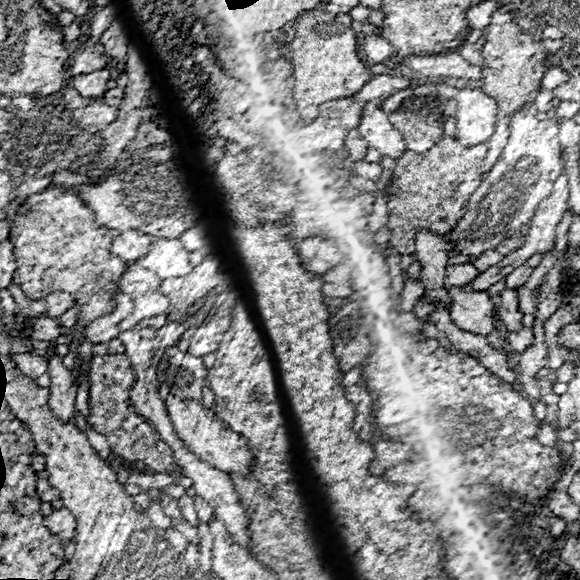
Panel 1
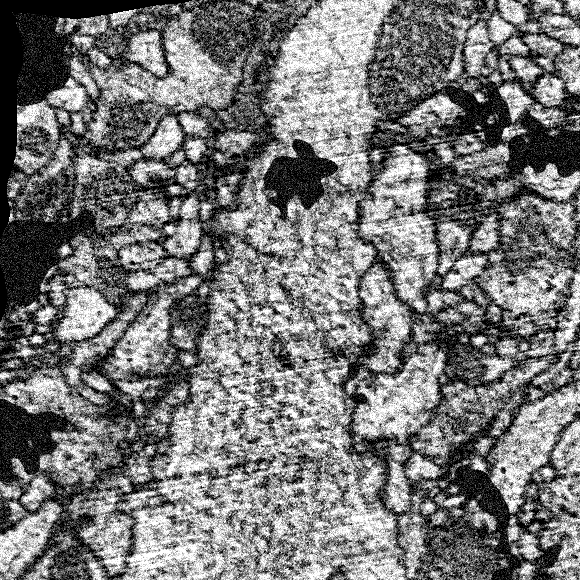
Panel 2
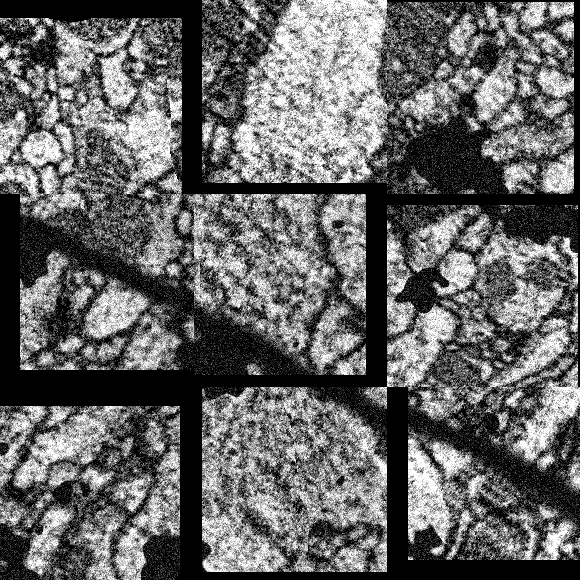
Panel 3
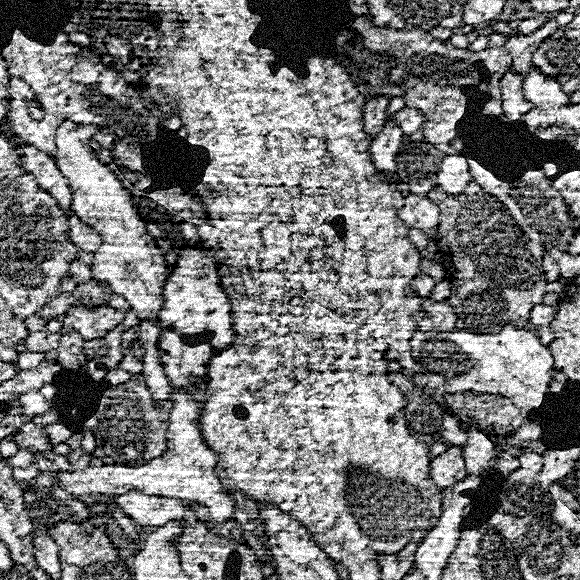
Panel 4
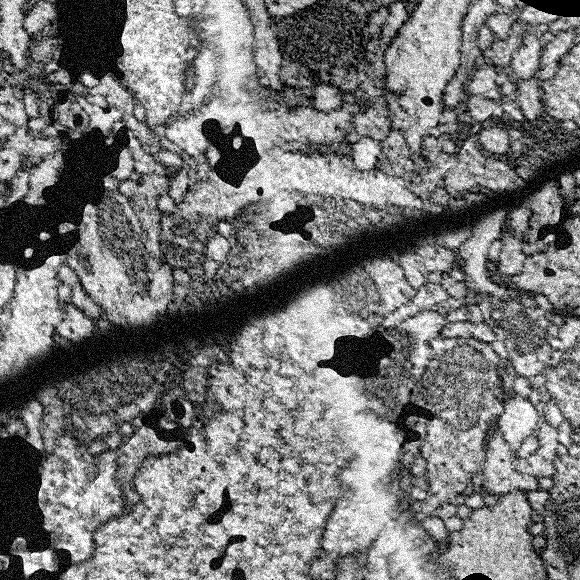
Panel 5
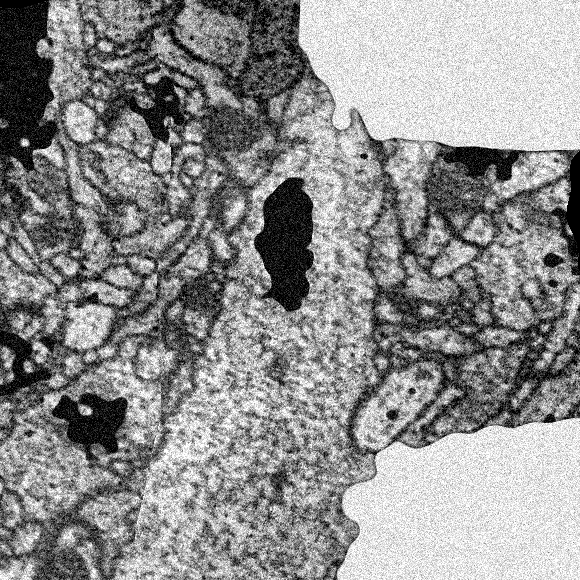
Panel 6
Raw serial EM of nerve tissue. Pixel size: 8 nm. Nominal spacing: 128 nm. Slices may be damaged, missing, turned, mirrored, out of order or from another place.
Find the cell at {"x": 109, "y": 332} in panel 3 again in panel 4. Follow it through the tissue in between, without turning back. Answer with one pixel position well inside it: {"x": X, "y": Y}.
{"x": 513, "y": 364}

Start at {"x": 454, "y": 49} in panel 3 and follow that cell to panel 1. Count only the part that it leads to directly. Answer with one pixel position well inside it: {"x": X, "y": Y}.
{"x": 115, "y": 39}

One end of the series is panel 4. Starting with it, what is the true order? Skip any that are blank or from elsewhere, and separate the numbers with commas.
4, 3, 2, 6, 1, 5

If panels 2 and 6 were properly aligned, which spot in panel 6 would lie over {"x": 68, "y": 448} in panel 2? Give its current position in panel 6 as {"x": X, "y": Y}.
{"x": 68, "y": 469}

